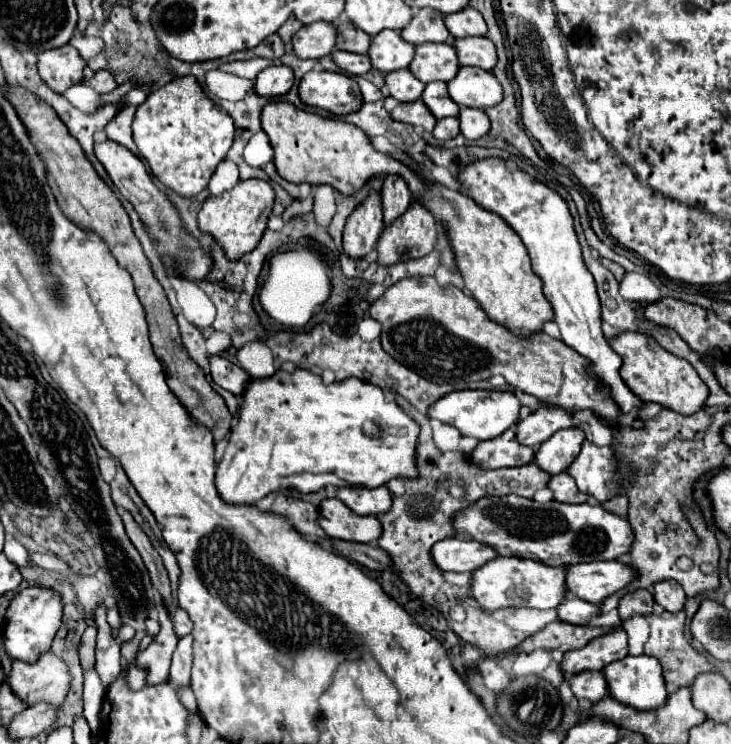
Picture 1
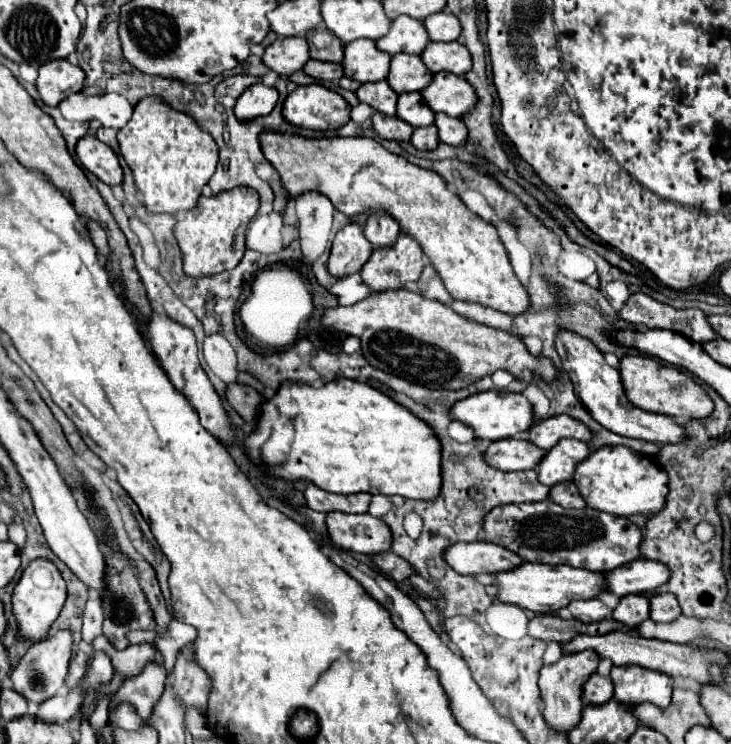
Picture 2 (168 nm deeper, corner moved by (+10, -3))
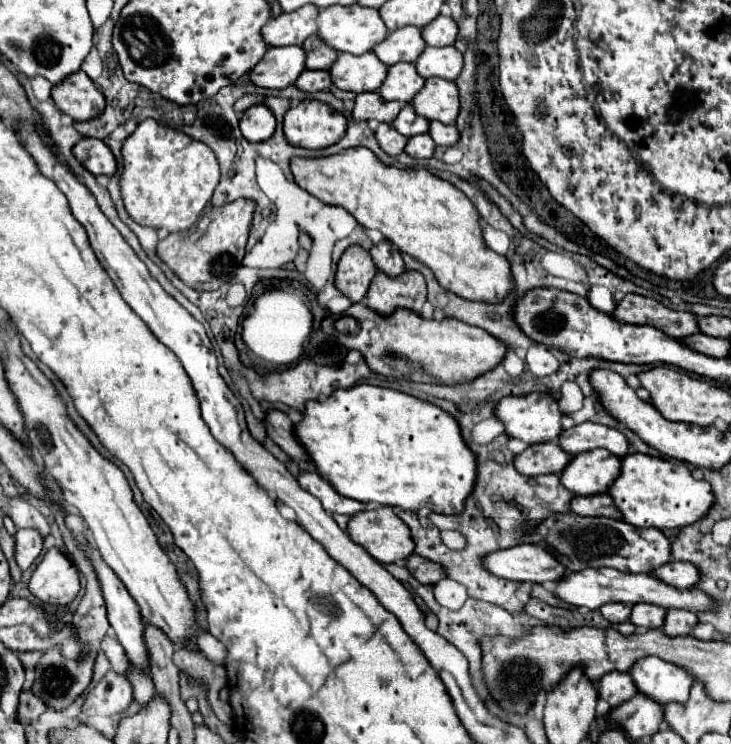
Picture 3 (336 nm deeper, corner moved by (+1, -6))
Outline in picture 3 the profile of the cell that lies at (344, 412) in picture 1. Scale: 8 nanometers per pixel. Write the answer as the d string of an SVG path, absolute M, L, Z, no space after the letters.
M374 385L336 389L322 403L306 403L302 421L294 431L312 457L316 471L326 475L340 495L362 503L376 501L410 513L418 513L418 509L426 507L434 513L454 515L464 511L466 497L472 493L476 483L476 455L466 445L458 421L440 407L396 389Z

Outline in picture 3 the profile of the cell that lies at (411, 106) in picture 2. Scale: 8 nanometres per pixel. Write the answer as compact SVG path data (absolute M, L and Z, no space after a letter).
M406 105L398 117L394 119L392 123L396 127L396 131L404 137L414 137L414 135L420 135L420 133L426 133L428 131L428 123L426 119L418 119L418 115L414 115L414 111L410 111L410 105Z

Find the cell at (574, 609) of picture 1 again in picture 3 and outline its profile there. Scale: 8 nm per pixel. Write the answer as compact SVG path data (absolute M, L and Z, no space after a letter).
M606 603L600 607L600 613L612 623L624 623L630 619L630 611L632 611L632 605L626 605L626 603Z

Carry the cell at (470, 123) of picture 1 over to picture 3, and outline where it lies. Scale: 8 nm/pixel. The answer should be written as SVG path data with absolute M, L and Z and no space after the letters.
M430 123L428 135L432 137L434 145L442 145L442 147L450 147L450 145L456 145L456 141L458 141L458 129L456 129L454 125Z

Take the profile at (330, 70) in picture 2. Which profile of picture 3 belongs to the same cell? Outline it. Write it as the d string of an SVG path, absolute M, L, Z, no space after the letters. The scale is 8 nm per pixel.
M306 69L296 79L296 87L306 93L326 91L326 89L330 89L330 75L326 75L326 71L308 71Z

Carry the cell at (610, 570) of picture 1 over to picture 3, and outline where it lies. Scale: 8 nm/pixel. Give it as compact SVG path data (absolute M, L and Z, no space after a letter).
M670 561L654 571L654 575L662 575L666 583L674 583L676 587L694 587L700 581L700 571L694 563L684 561Z

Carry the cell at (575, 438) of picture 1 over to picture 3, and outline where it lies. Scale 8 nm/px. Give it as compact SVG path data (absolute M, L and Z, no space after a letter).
M594 449L576 455L560 473L560 479L574 495L608 493L614 479L620 475L620 457L606 449Z

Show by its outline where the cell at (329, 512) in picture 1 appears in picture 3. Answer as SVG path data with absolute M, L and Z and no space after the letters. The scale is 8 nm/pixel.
M388 507L356 513L348 523L348 533L380 563L404 561L414 553L408 525Z

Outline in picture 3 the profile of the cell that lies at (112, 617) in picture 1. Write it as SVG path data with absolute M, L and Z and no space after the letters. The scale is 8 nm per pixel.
M108 671L108 675L88 693L82 713L84 717L116 715L126 711L132 701L132 683L124 675Z

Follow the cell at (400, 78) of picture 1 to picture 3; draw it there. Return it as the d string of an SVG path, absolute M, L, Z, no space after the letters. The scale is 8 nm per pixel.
M376 91L374 93L358 93L352 117L354 117L354 121L376 119L380 123L392 123L396 119L396 115L400 113L400 109L402 109L400 101L386 103Z

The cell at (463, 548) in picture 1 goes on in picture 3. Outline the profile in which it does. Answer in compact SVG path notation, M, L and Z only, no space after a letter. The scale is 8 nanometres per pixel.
M530 543L490 553L488 557L484 557L484 565L498 577L514 575L502 579L532 583L554 583L568 573L568 569L550 551Z

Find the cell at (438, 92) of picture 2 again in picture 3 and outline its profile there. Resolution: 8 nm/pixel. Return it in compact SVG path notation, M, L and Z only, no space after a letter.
M426 79L424 87L414 99L410 101L416 115L426 117L428 121L440 121L444 125L454 123L458 117L458 87L446 79Z

